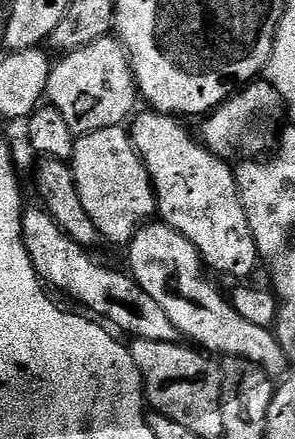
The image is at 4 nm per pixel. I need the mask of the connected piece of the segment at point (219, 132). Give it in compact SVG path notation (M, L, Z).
M254 80L248 86L241 87L233 97L202 121L206 121L200 130L204 141L226 160L245 160L250 156L268 155L279 142L279 129L269 119L269 94L271 98L271 87L265 80Z

